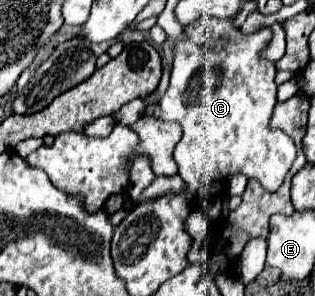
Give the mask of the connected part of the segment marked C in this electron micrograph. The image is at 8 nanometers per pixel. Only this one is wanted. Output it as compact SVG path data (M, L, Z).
M195 20L185 26L187 40L175 44L175 60L171 70L169 88L161 96L161 120L173 120L181 124L183 138L175 148L175 162L179 166L179 176L187 184L187 192L195 198L201 198L211 192L213 186L221 180L229 180L233 174L245 174L247 178L255 178L267 192L277 192L283 184L285 174L289 172L297 148L285 132L269 130L269 116L273 112L273 104L277 104L275 92L275 62L265 60L259 52L269 44L271 30L259 30L251 36L245 36L239 28L229 20Z

